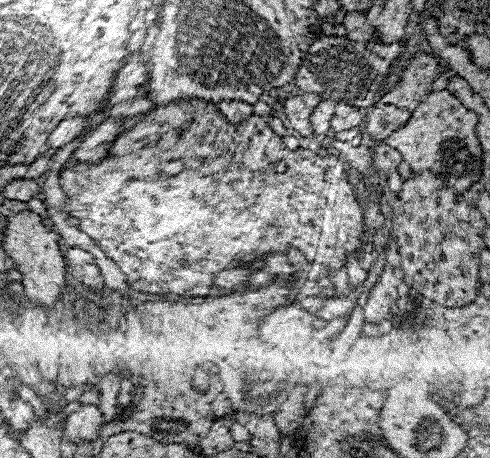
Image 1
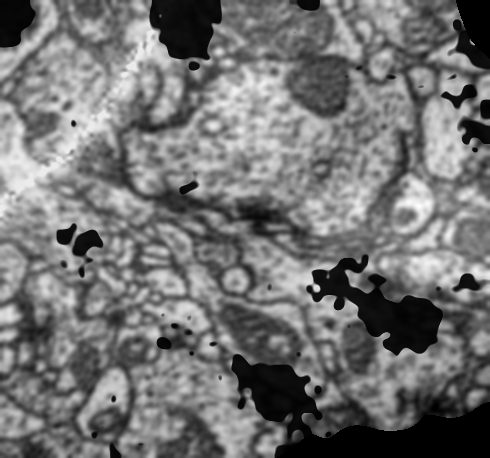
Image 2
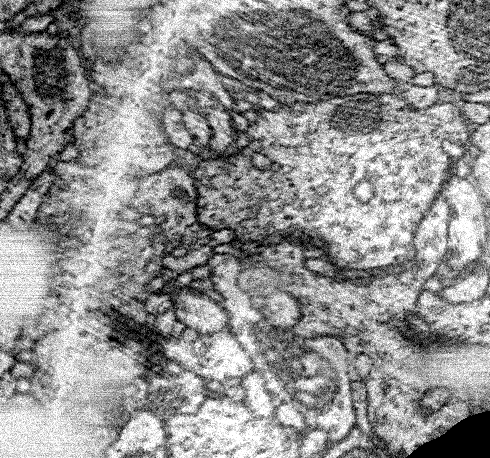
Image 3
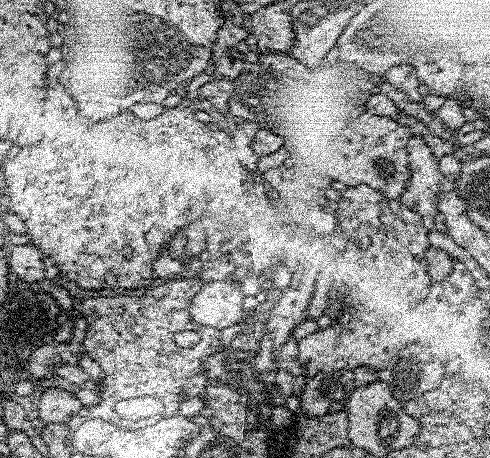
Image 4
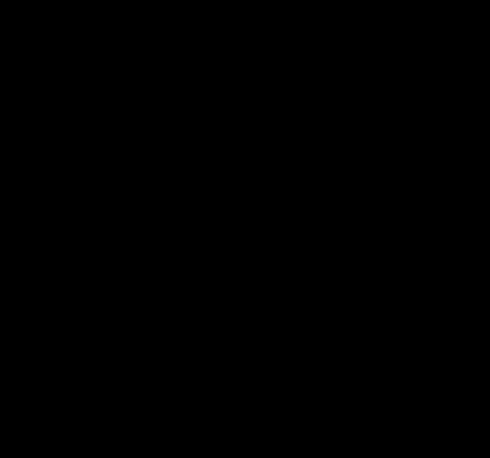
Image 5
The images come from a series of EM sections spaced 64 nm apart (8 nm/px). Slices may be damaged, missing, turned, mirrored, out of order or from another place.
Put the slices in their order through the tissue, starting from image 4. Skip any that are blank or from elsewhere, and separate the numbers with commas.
4, 1, 3, 2

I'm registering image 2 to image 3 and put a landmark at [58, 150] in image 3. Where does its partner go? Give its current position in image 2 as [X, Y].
[0, 87]

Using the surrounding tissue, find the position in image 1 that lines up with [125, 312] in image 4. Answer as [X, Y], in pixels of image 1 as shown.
[177, 319]

